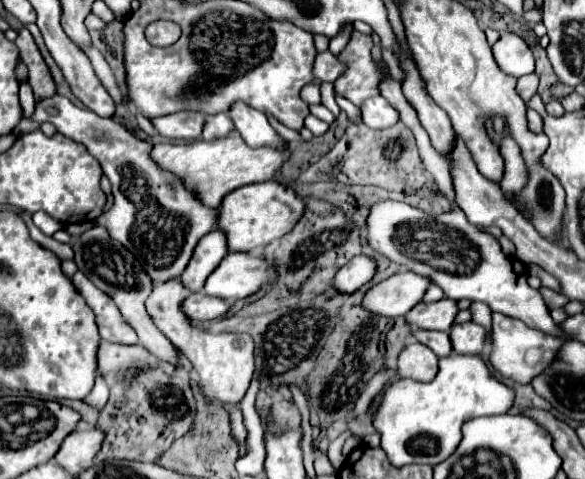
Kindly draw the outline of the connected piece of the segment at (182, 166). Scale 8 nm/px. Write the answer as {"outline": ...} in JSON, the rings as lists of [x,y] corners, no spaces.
{"outline":[[[231,131],[227,137],[215,141],[193,141],[193,143],[177,143],[177,145],[155,145],[153,161],[181,177],[185,177],[187,187],[197,191],[205,199],[207,207],[219,207],[223,197],[241,185],[249,185],[255,181],[269,181],[283,165],[283,149],[277,147],[249,147],[237,131]]]}

